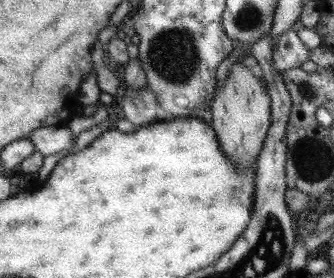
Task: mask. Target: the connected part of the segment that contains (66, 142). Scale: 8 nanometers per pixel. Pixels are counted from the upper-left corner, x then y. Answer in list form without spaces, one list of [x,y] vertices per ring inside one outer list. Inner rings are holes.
[[[68,125],[48,126],[35,129],[29,133],[28,140],[34,145],[34,149],[44,157],[60,153],[64,149],[76,145],[75,137]]]

